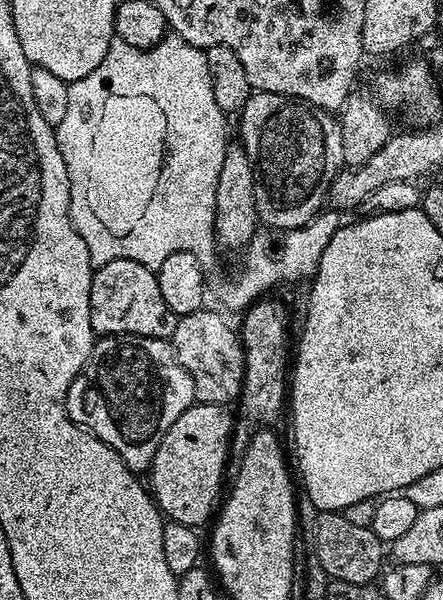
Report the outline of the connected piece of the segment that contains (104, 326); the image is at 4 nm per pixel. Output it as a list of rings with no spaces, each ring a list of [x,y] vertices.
[[[115,260],[93,271],[90,286],[90,322],[100,336],[149,336],[168,340],[176,329],[176,315],[162,299],[156,273],[133,260]]]

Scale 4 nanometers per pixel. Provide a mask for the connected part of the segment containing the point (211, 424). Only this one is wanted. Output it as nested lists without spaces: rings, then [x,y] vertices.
[[[196,402],[180,415],[170,430],[166,430],[152,459],[150,495],[168,520],[199,529],[200,524],[213,519],[214,509],[222,496],[220,483],[224,480],[228,439],[232,436],[232,416],[228,412],[231,411],[222,404]]]

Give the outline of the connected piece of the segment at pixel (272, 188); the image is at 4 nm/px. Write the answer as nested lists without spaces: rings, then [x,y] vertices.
[[[253,91],[252,97],[246,102],[243,112],[239,113],[238,120],[240,120],[239,143],[243,144],[250,162],[254,166],[254,194],[256,195],[256,214],[259,223],[261,225],[269,224],[272,228],[280,228],[279,230],[295,230],[304,228],[312,223],[325,207],[328,198],[328,188],[332,185],[333,178],[345,167],[342,134],[340,133],[337,117],[333,113],[327,112],[324,108],[307,104],[304,100],[298,100],[294,96]]]

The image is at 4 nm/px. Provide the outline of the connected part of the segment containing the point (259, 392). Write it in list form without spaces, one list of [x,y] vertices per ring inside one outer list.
[[[260,298],[248,305],[244,321],[238,324],[238,335],[244,346],[244,385],[238,409],[252,426],[272,426],[286,408],[286,385],[290,380],[290,340],[288,312],[280,300]]]

